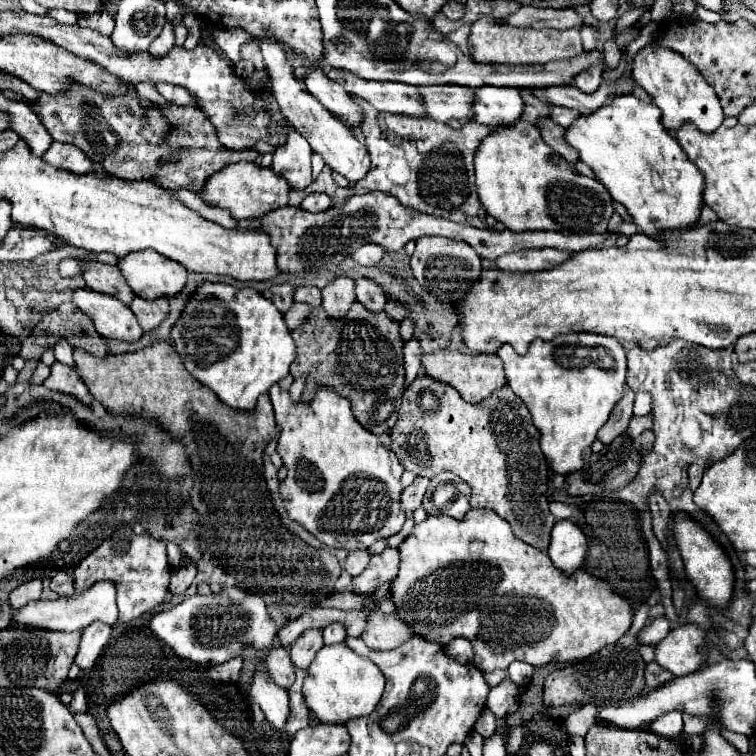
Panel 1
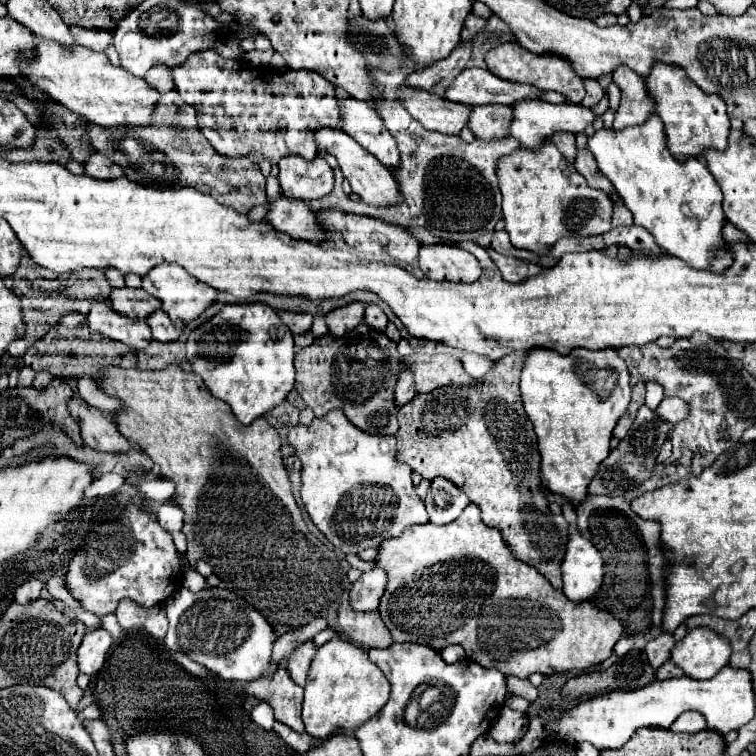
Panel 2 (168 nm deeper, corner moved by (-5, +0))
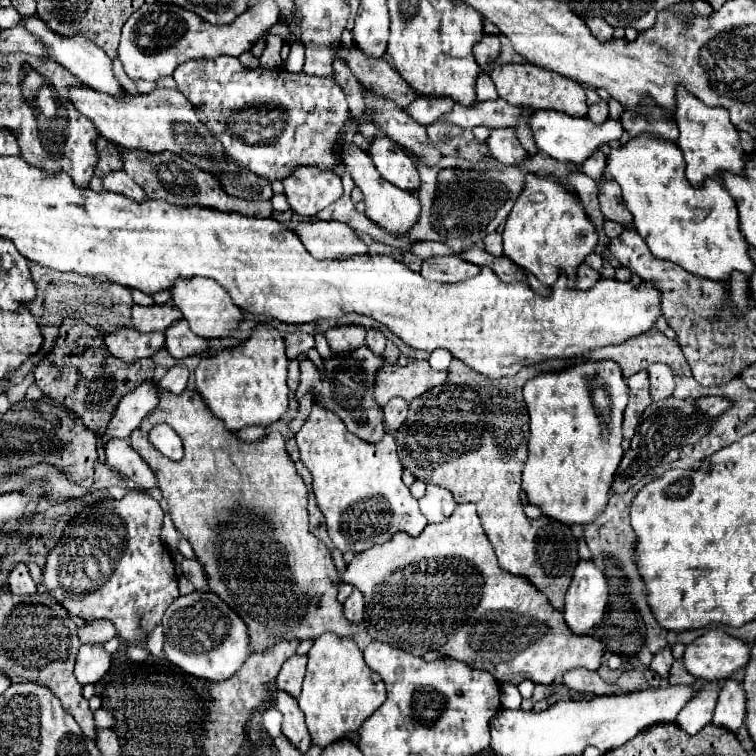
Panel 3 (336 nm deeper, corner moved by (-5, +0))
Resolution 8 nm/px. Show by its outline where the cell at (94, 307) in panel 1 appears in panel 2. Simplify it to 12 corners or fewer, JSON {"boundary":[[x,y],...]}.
{"boundary":[[93,301],[91,331],[139,351],[153,341],[145,321],[115,313]]}

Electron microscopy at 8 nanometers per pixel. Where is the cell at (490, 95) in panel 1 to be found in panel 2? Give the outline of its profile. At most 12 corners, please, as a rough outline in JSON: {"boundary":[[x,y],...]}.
{"boundary":[[539,99],[513,105],[511,135],[537,149],[557,131],[579,135],[599,115]]}

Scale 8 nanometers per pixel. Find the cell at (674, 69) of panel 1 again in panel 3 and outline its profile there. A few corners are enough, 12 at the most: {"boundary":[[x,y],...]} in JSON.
{"boundary":[[677,87],[677,145],[689,183],[743,173],[727,109]]}

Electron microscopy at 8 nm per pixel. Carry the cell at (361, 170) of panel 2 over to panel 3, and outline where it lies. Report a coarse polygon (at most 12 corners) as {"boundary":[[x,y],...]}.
{"boundary":[[345,147],[345,169],[363,193],[365,215],[405,233],[419,199],[379,177],[367,153]]}

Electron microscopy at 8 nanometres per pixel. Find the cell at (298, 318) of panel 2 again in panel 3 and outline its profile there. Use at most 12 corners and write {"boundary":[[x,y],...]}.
{"boundary":[[291,331],[285,335],[287,357],[297,359],[315,345],[313,335]]}

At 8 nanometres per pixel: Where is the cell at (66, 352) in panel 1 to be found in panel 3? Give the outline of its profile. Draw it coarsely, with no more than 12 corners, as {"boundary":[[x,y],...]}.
{"boundary":[[153,381],[121,397],[103,437],[127,439],[157,405]]}

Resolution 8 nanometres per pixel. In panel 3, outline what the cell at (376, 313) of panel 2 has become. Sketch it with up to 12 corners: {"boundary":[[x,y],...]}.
{"boundary":[[381,329],[367,331],[367,347],[383,355],[385,335]]}

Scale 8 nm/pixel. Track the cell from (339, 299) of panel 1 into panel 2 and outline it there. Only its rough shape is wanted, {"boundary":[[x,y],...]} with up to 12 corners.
{"boundary":[[365,305],[327,313],[329,333],[343,337],[363,321]]}

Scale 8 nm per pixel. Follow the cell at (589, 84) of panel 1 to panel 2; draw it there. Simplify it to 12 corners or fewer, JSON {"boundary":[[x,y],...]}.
{"boundary":[[585,81],[583,107],[595,107],[603,97],[599,81]]}

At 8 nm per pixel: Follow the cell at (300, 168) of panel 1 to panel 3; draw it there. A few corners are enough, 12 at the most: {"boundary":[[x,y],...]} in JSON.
{"boundary":[[295,169],[283,179],[295,213],[313,217],[343,195],[335,171]]}

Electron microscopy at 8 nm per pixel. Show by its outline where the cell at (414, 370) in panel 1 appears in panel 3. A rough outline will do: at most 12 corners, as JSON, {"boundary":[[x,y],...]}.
{"boundary":[[395,397],[383,407],[385,429],[401,427],[409,403]]}

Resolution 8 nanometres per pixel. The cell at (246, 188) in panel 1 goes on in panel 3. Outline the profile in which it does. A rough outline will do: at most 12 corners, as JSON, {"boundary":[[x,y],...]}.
{"boundary":[[299,221],[295,233],[317,259],[367,253],[339,221]]}

